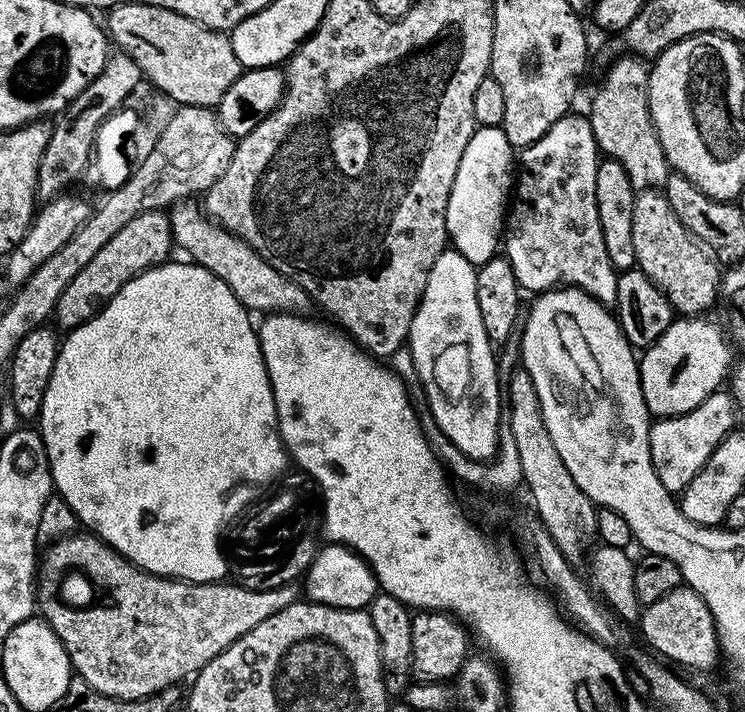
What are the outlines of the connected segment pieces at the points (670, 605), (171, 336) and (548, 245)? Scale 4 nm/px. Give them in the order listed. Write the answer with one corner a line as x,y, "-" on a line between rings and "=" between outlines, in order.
681,586
670,590
666,598
658,598
658,602
647,605
641,611
638,627
644,635
645,642
653,648
649,649
657,657
673,665
681,664
684,668
712,668
716,660
718,661
716,623
712,611
690,587
=
195,262
172,263
157,264
138,278
126,282
126,286
114,294
112,301
104,305
98,315
63,337
54,362
54,374
50,374
50,386
46,386
46,398
42,398
38,431
44,443
55,495
68,503
77,521
83,527
85,524
91,535
103,540
143,572
187,580
189,584
214,584
223,581
227,577
224,575
230,572
230,564
228,568
220,553
224,520
228,520
228,516
232,516
244,500
252,500
252,492
256,492
256,488
260,488
260,484
266,483
272,472
280,468
280,450
285,446
280,438
280,426
276,423
272,383
264,365
253,317
222,278
=
569,114
558,118
538,142
528,145
518,156
518,175
514,180
514,195
506,212
506,227
502,233
502,252
514,270
514,278
525,293
539,294
552,288
580,288
598,303
615,305
618,294
618,273
606,254
602,226
598,223
598,202
594,198
594,174
598,149
594,130
587,115

